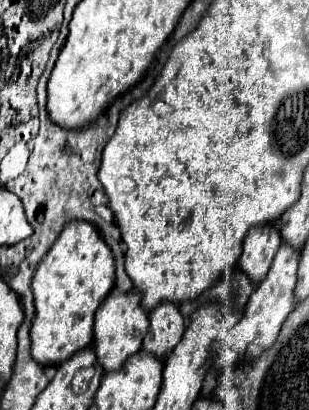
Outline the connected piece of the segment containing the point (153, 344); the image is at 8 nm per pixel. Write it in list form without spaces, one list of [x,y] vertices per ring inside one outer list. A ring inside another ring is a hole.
[[[163,301],[149,313],[149,331],[143,339],[143,351],[165,359],[185,333],[185,319],[177,305]]]

